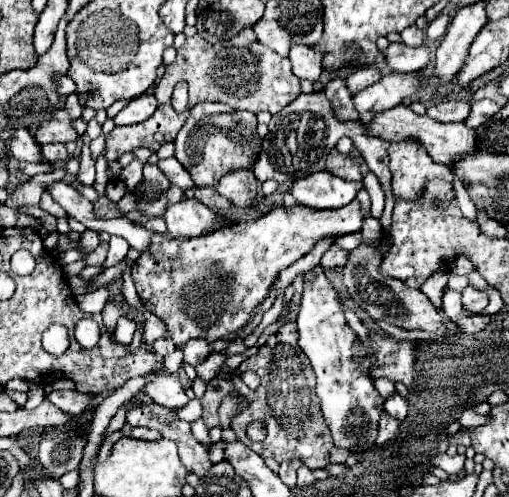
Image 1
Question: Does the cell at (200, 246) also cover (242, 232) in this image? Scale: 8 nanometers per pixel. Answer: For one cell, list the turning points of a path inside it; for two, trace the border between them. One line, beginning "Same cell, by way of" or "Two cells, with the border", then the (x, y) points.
Same cell, by way of (220, 255)

